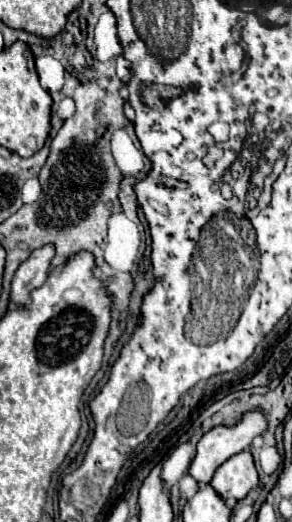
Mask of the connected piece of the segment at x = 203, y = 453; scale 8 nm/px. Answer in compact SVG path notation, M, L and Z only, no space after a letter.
M261 410L245 414L245 416L239 420L239 424L235 424L235 426L231 426L231 428L227 428L227 426L215 426L213 430L209 430L209 432L199 440L199 444L197 444L197 454L195 454L195 458L193 458L191 466L189 466L189 476L193 476L193 478L197 480L197 484L209 484L211 478L213 478L213 472L215 472L225 460L229 460L231 456L247 450L249 444L253 442L253 438L259 436L259 434L263 434L265 428L267 428L267 420L265 420L265 416L263 416Z

